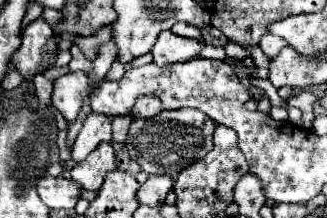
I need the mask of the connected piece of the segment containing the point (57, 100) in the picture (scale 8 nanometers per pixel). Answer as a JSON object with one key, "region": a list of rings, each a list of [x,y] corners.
{"region":[[[68,72],[60,76],[54,82],[54,92],[52,92],[52,106],[66,118],[68,124],[72,124],[84,100],[90,96],[90,82],[86,72]]]}

